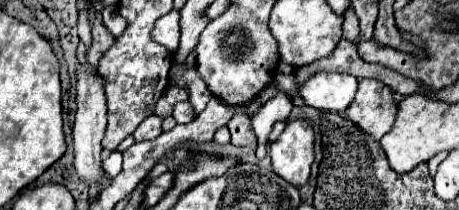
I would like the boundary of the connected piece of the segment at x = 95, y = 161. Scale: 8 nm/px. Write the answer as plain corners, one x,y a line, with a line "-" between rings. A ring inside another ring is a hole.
81,65
77,69
77,113
75,113
75,125
73,125
73,143
75,143
75,169
81,181
87,185
99,183
99,191
103,191
111,179
105,177
105,169
101,163
101,141
107,127
107,105
105,105
105,91
103,85
95,79
93,73
89,73
87,65

